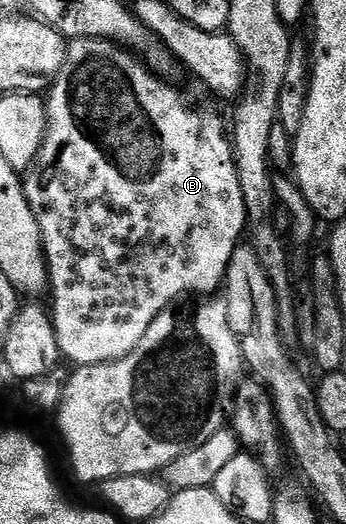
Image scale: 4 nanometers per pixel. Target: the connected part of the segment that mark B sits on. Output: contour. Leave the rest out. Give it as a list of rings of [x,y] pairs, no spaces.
[[[75,38],[66,47],[66,65],[53,79],[46,103],[46,138],[38,153],[38,162],[54,162],[45,170],[35,165],[25,175],[26,199],[42,229],[42,248],[46,252],[46,267],[50,270],[49,289],[54,290],[54,331],[58,337],[58,349],[63,359],[71,358],[75,367],[95,366],[101,362],[119,362],[129,356],[144,340],[152,320],[162,310],[171,309],[181,294],[210,294],[226,280],[226,269],[232,260],[232,252],[243,241],[246,230],[244,192],[240,192],[240,176],[234,163],[234,147],[231,139],[222,131],[218,118],[201,118],[194,110],[182,106],[182,102],[169,90],[167,83],[150,73],[131,51],[105,42],[102,38]]]

